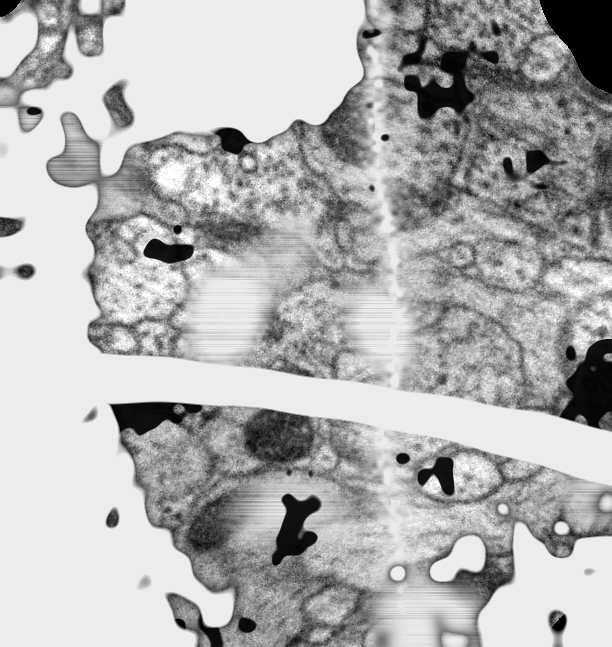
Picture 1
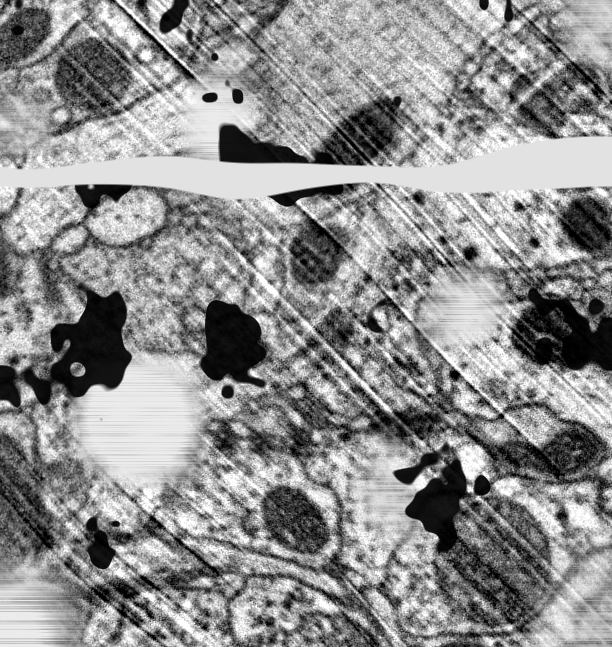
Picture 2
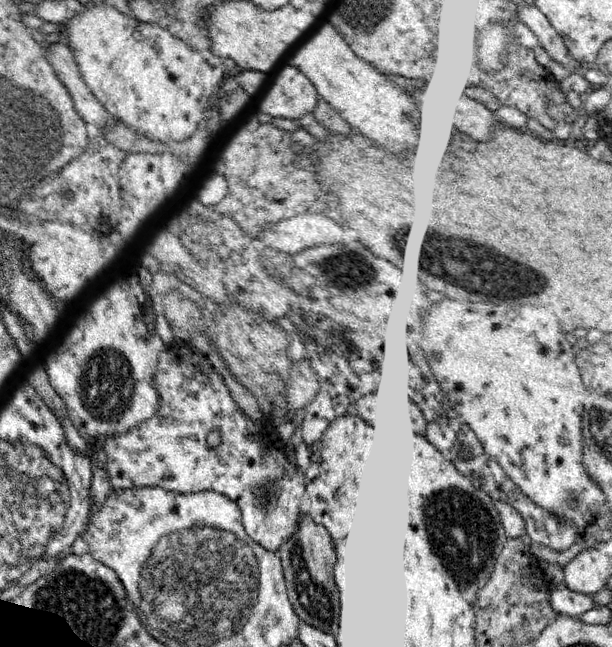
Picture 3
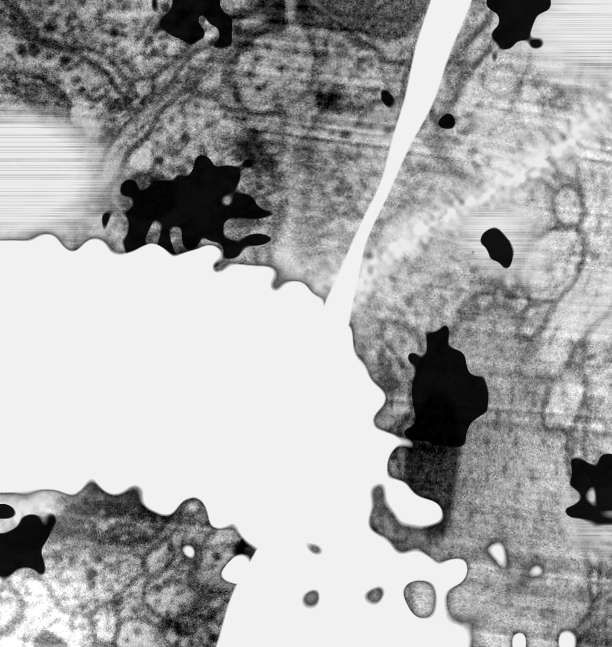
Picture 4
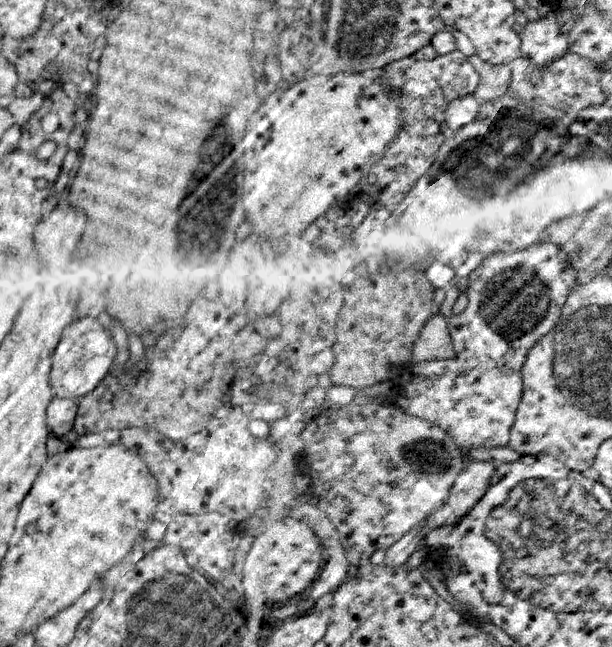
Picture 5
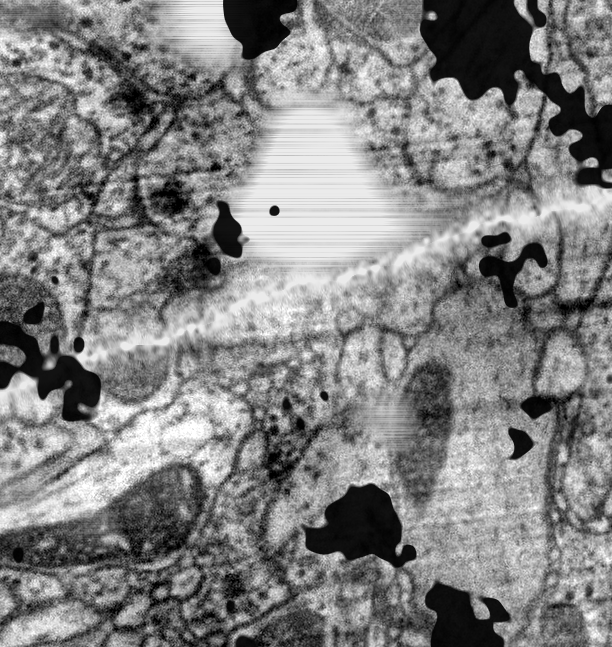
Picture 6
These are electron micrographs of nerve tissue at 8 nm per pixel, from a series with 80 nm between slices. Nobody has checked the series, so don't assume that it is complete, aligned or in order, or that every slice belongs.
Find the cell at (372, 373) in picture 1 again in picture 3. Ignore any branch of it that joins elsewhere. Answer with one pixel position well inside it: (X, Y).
(313, 227)

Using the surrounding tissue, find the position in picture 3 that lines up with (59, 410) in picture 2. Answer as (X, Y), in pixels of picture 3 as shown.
(109, 163)

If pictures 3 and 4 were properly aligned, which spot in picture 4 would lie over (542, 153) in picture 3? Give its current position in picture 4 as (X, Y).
(566, 497)

